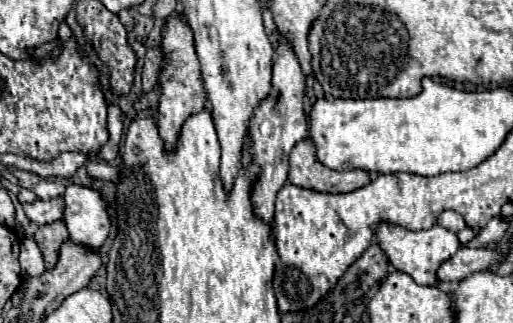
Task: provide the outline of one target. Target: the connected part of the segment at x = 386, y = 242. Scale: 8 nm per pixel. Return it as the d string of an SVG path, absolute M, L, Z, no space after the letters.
M382 223L376 229L374 241L384 249L384 253L388 255L390 263L396 269L408 273L418 285L436 285L438 283L438 277L436 277L438 267L460 249L458 237L440 225L432 225L426 231L410 231L410 229L392 225L392 223Z

